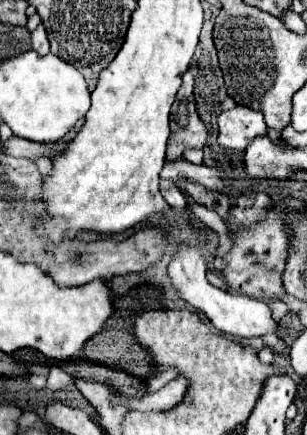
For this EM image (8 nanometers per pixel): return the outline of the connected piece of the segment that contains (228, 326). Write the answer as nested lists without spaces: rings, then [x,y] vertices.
[[[183,244],[181,250],[177,250],[173,254],[173,258],[167,266],[167,274],[171,278],[173,288],[177,290],[179,298],[185,300],[187,304],[191,304],[193,308],[197,308],[199,312],[203,312],[209,318],[209,322],[223,334],[241,336],[241,338],[263,338],[265,334],[275,334],[279,338],[291,336],[291,328],[285,324],[279,324],[273,318],[271,308],[265,302],[243,296],[243,294],[231,294],[231,292],[225,292],[225,290],[213,286],[205,276],[205,258],[203,258],[203,250],[199,246]]]

